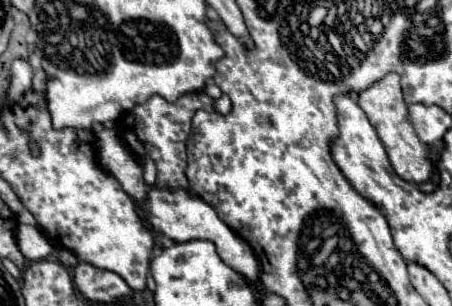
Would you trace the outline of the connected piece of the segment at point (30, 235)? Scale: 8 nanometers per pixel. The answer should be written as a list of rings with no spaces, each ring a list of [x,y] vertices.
[[[19,224],[17,226],[17,240],[19,240],[19,248],[27,260],[43,260],[53,252],[51,242],[37,226]]]

